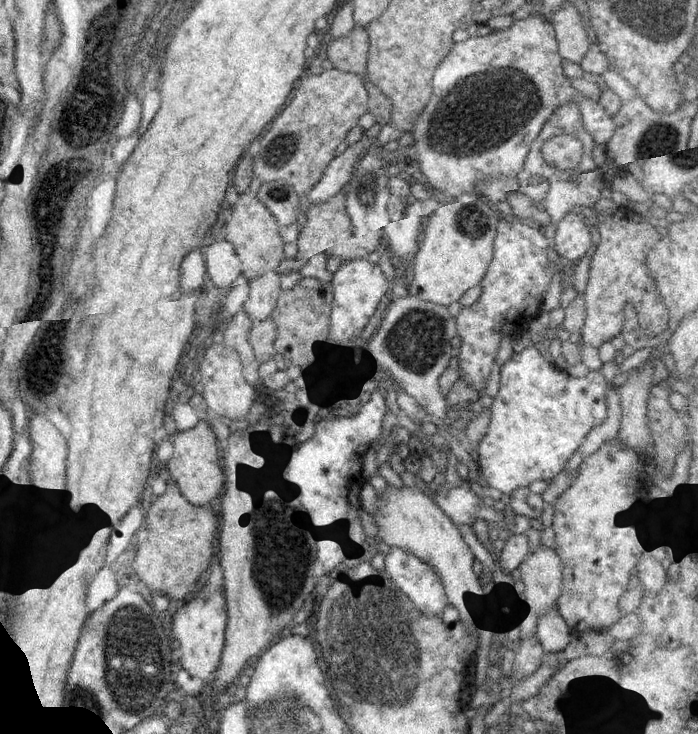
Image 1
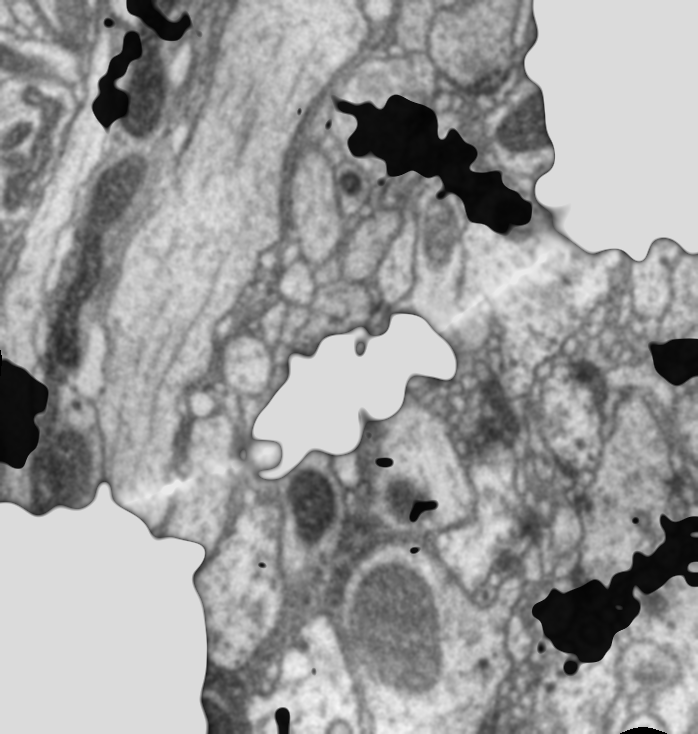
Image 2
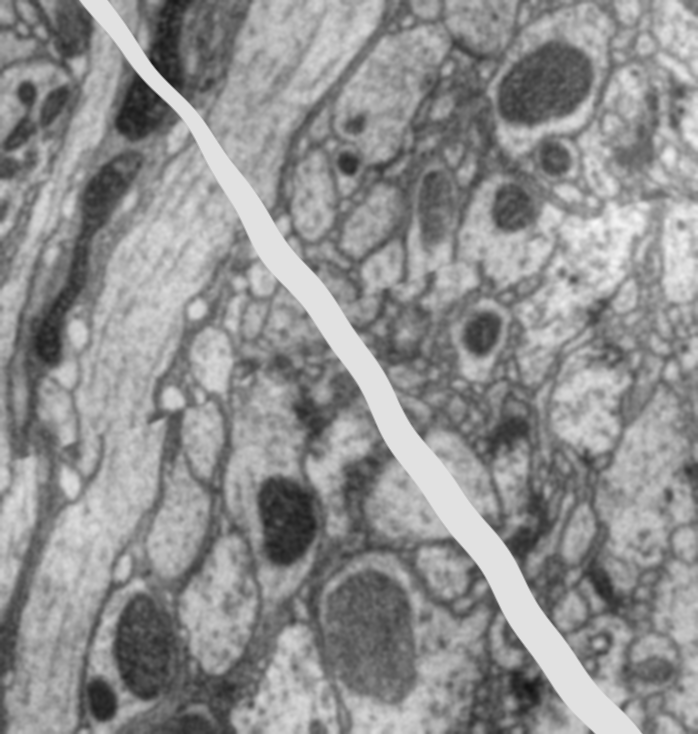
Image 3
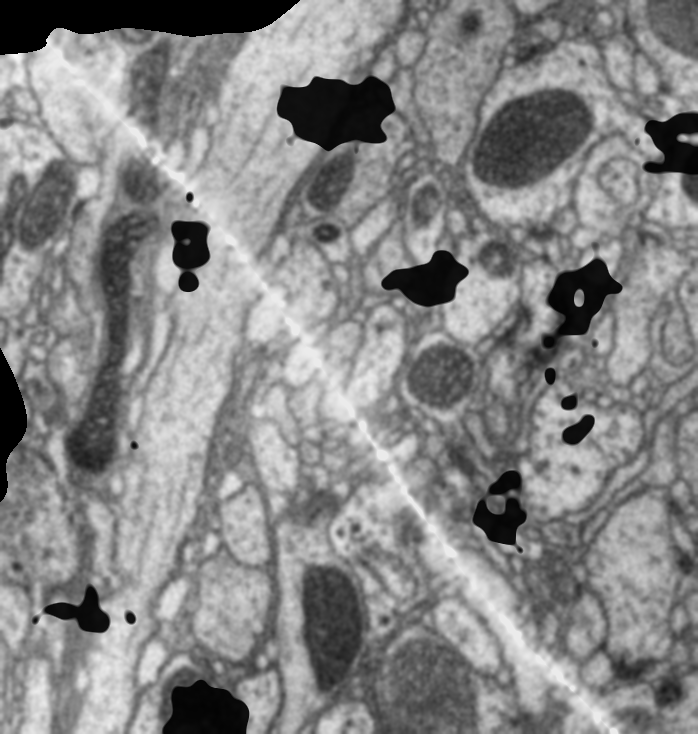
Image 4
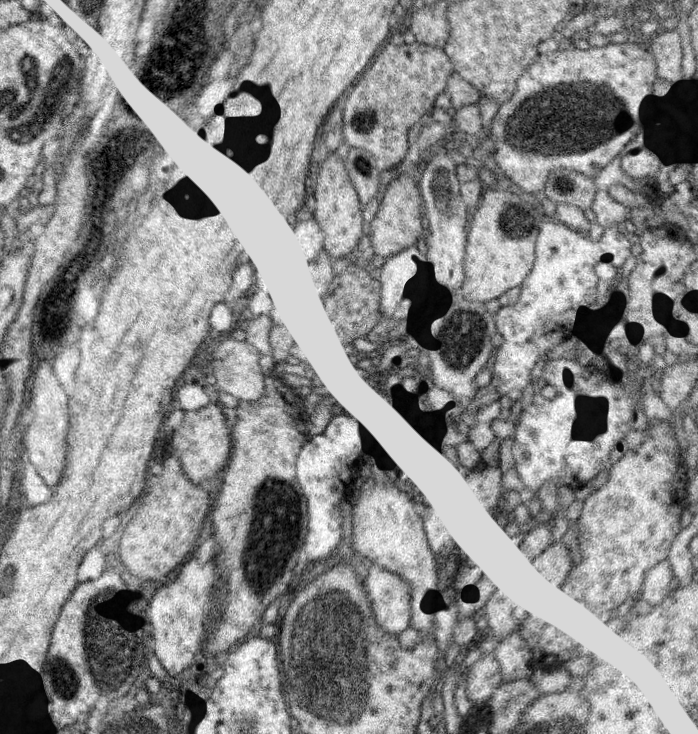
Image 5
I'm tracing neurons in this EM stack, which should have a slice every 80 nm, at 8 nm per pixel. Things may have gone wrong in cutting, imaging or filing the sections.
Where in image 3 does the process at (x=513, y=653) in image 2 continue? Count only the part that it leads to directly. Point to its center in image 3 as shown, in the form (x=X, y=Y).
(x=507, y=656)

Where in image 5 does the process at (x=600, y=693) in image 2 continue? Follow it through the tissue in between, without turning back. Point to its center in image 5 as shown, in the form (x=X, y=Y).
(x=487, y=732)

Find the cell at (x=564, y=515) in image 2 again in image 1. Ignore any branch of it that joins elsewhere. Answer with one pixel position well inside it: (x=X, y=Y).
(x=542, y=571)

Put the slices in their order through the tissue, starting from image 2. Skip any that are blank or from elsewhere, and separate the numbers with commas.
2, 3, 5, 1, 4

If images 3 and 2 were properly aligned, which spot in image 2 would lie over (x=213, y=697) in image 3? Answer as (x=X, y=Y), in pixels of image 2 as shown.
(x=224, y=688)

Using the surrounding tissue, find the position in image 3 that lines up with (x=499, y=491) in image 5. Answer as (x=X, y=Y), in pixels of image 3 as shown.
(x=526, y=470)

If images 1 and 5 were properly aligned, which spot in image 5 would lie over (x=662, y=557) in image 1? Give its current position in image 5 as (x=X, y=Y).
(x=676, y=576)

